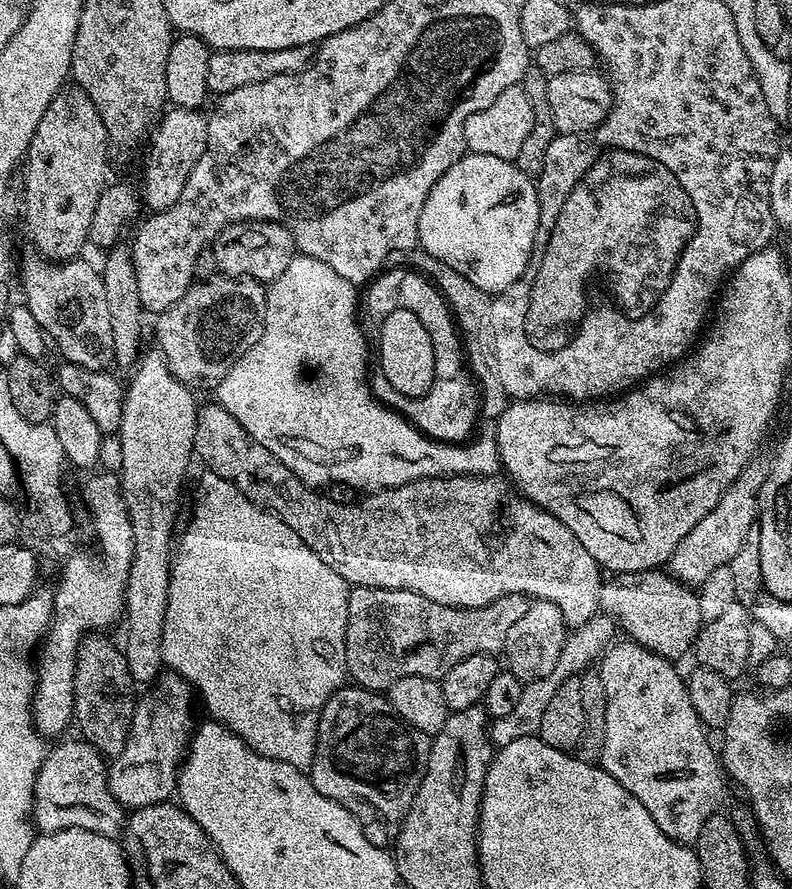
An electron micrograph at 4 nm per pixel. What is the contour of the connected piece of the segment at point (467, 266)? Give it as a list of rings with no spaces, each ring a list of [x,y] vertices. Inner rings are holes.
[[[468,152],[461,156],[458,162],[454,162],[454,166],[450,166],[450,170],[446,170],[446,174],[442,174],[442,178],[438,178],[438,182],[434,182],[434,186],[426,198],[426,206],[422,206],[422,218],[418,218],[418,234],[420,235],[418,244],[430,254],[434,254],[434,258],[446,262],[446,266],[450,266],[450,270],[458,270],[458,274],[462,274],[462,278],[470,278],[470,282],[474,282],[474,286],[478,286],[486,293],[495,294],[506,291],[526,270],[528,259],[532,256],[532,247],[536,244],[536,231],[539,225],[540,194],[533,177],[522,174],[522,170],[518,170],[518,166],[513,161],[490,158],[490,154]]]

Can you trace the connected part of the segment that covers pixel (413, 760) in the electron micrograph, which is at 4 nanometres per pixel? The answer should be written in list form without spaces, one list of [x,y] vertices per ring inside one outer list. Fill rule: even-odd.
[[[341,686],[322,706],[322,714],[316,731],[316,753],[312,759],[310,779],[316,792],[350,810],[356,821],[364,827],[366,838],[381,846],[388,846],[400,833],[400,824],[414,802],[414,794],[426,774],[426,766],[432,749],[431,739],[396,715],[387,695],[369,692],[359,686]]]

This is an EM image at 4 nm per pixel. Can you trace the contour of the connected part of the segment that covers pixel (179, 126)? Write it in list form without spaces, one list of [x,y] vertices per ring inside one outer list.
[[[172,106],[161,115],[158,123],[155,125],[154,135],[150,140],[152,149],[148,152],[148,165],[144,168],[144,192],[142,191],[142,200],[147,207],[149,204],[149,209],[152,212],[166,210],[170,206],[174,206],[174,202],[178,202],[182,198],[182,186],[186,186],[186,182],[190,178],[190,170],[194,170],[198,158],[202,158],[202,154],[206,150],[207,133],[208,116],[203,111],[195,108],[186,109]]]

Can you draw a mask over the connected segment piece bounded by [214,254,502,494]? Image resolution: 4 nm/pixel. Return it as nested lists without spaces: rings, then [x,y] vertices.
[[[297,254],[292,257],[290,266],[286,266],[286,270],[282,270],[282,274],[278,274],[278,278],[267,285],[266,291],[268,301],[266,302],[266,322],[262,330],[262,338],[258,338],[258,342],[254,342],[254,346],[250,346],[250,350],[246,350],[246,354],[242,354],[242,358],[238,358],[238,362],[234,362],[234,366],[230,366],[228,373],[216,385],[214,395],[221,406],[230,410],[230,414],[234,414],[234,418],[238,418],[238,422],[248,431],[249,436],[262,446],[266,446],[266,450],[270,450],[270,454],[274,454],[274,458],[278,458],[278,462],[285,464],[298,479],[303,480],[309,486],[348,484],[361,493],[371,494],[387,488],[406,486],[415,480],[425,480],[427,476],[494,476],[501,471],[502,465],[495,423],[481,423],[474,435],[463,442],[432,440],[429,436],[418,431],[412,425],[412,421],[404,419],[399,412],[392,411],[372,395],[368,348],[364,345],[364,336],[360,333],[359,322],[356,321],[357,285],[342,278],[342,274],[338,274],[335,270],[330,270],[330,266],[326,266],[326,262],[318,262],[318,258]]]

